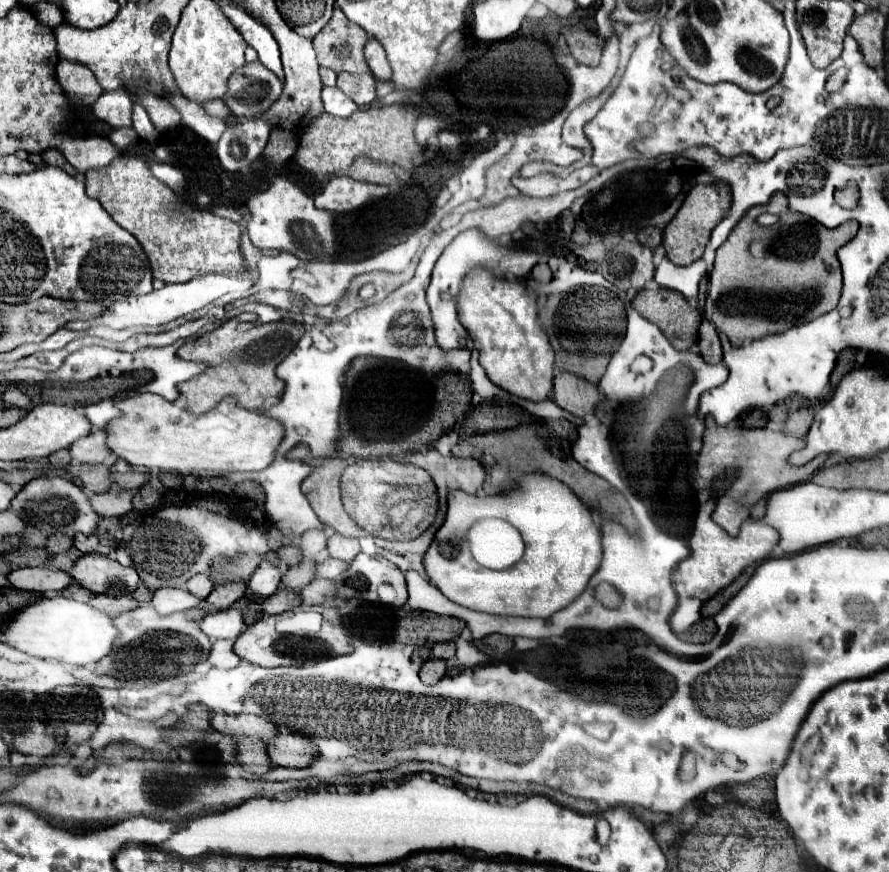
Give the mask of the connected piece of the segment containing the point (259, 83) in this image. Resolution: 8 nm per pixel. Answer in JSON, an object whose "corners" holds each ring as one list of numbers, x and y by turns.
{"corners":[[259,61,245,63,227,81,223,103,237,119,251,119,265,113,281,95,283,85,275,73,265,69]]}

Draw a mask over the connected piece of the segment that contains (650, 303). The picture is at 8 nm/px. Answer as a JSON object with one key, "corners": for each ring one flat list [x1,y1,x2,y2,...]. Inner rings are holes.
{"corners":[[643,289,635,295,633,307,639,315,653,321,673,343,675,349,691,349,697,341,701,313,673,289]]}

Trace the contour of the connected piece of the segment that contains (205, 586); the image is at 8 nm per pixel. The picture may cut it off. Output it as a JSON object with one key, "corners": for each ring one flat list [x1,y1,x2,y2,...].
{"corners":[[199,573,195,577,191,577,187,583,185,583,185,589,201,599,205,599,211,589,213,589,213,581,211,581,211,575,209,573]]}

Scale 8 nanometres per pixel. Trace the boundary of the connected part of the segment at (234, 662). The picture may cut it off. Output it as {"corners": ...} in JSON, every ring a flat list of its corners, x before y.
{"corners":[[215,641,213,649,209,653,209,661,215,667,223,667,223,669,231,669,239,665,239,657,233,651,233,641]]}

